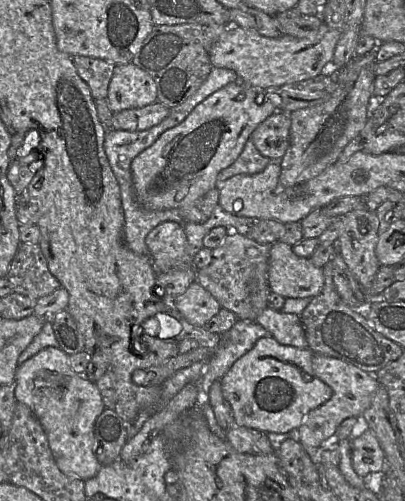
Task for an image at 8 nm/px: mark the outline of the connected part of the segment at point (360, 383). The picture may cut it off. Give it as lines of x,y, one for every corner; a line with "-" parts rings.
314,354
312,359
315,375
333,391
331,398
319,407
309,411
298,428
298,440
316,465
319,463
317,449
324,440
332,437
339,425
349,417
362,416
370,406
373,394
380,383
375,374
366,372
341,359

